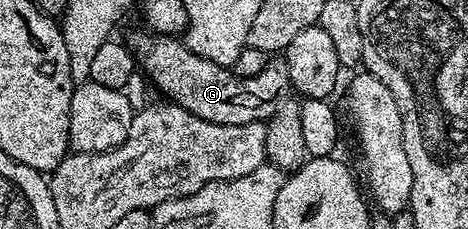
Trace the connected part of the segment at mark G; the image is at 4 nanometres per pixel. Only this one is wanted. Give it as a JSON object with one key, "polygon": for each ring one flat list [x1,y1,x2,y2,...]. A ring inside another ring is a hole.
{"polygon":[[145,33,141,39,141,52,135,55,138,68,145,70,145,75,162,91,164,98,170,103,187,109,195,117,203,117,203,121,211,121,219,125,247,125,268,121,271,113,279,109,282,99,290,94,291,73,287,73,284,58,270,58,263,73,255,73,250,79,240,79,230,68,219,65,207,57,199,57,180,38,172,35,154,36]]}

